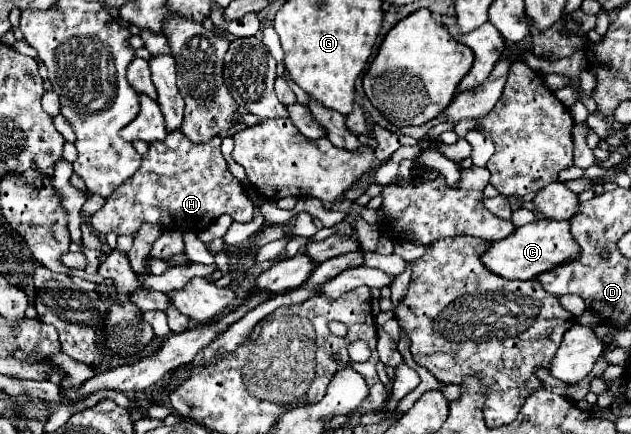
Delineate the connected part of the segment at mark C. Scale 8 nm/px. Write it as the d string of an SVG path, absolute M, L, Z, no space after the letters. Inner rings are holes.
M538 219L532 221L520 229L512 237L506 237L504 241L492 243L492 249L488 249L482 257L486 269L492 273L504 277L504 279L532 279L546 271L552 271L556 265L576 261L580 257L580 245L574 241L570 233L568 221L552 221L552 219Z

